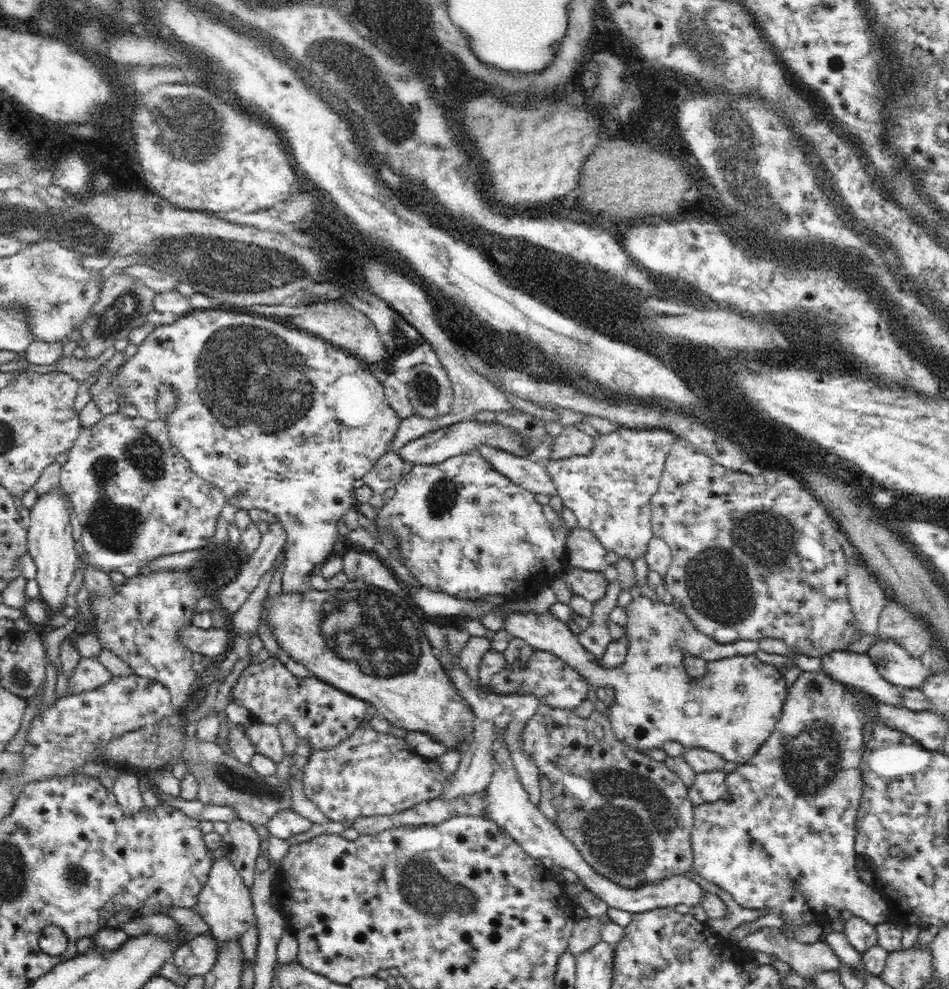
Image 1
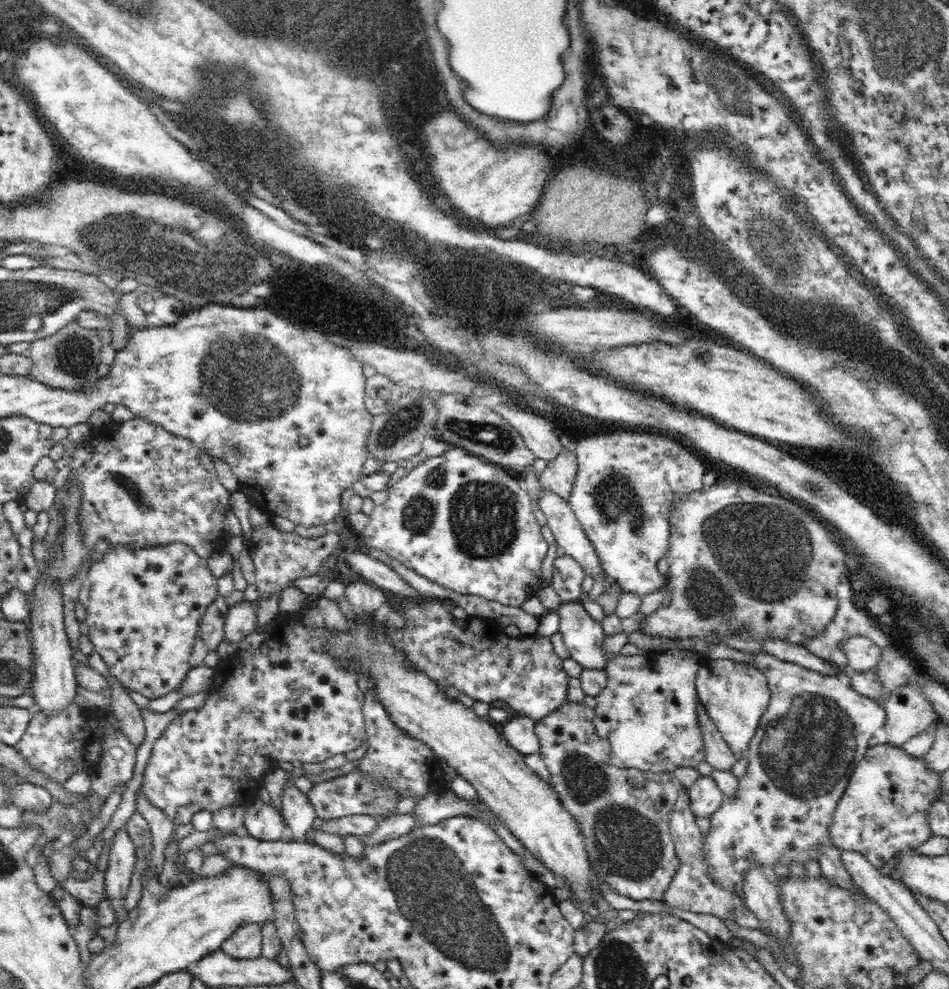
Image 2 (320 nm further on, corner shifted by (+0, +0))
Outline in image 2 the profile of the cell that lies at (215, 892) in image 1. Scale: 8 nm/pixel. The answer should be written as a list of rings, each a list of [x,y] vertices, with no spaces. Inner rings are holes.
[[[248,920],[236,926],[220,949],[234,958],[252,958],[261,954],[261,946],[261,925]]]

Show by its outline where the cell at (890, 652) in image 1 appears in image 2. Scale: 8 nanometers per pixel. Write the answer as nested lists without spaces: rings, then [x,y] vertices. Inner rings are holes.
[[[856,635],[843,644],[852,672],[856,674],[872,673],[881,664],[883,648],[873,639]]]

